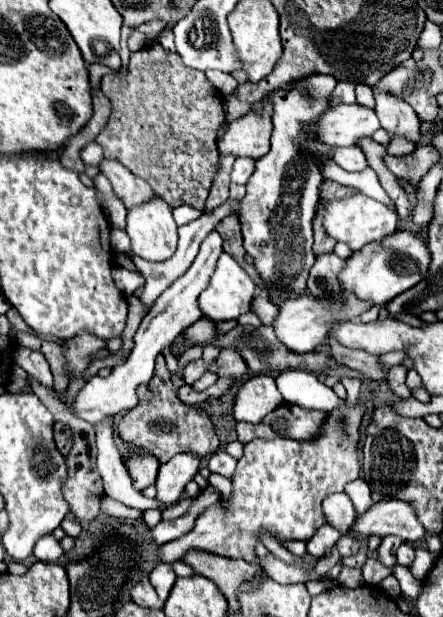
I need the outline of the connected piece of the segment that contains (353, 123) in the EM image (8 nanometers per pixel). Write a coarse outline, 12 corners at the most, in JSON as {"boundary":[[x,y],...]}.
{"boundary":[[359,104],[323,112],[301,132],[327,146],[355,146],[379,130]]}

